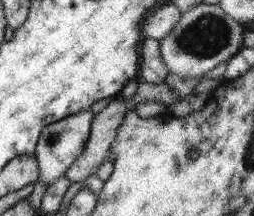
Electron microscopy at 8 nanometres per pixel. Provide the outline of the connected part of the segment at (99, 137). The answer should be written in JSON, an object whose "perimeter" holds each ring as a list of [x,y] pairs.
{"perimeter":[[[118,96],[93,117],[90,137],[83,152],[66,170],[65,175],[71,183],[85,181],[88,176],[96,174],[99,165],[107,160],[109,149],[127,111],[122,97]]]}

